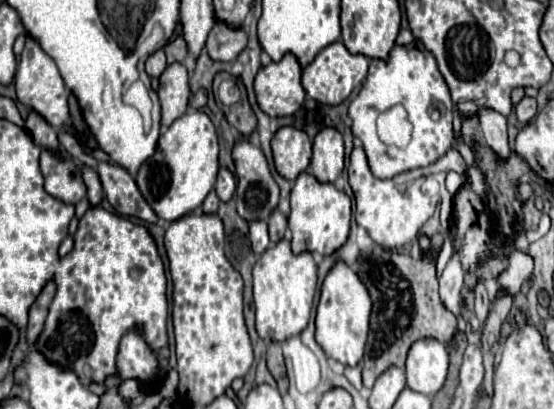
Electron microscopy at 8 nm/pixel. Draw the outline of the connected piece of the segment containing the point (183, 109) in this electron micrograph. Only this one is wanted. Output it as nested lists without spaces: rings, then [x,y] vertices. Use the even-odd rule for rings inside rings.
[[[174,62],[166,68],[166,72],[162,72],[158,96],[162,104],[162,130],[166,130],[176,118],[184,116],[190,106],[188,104],[188,98],[190,98],[188,74],[182,64]]]

